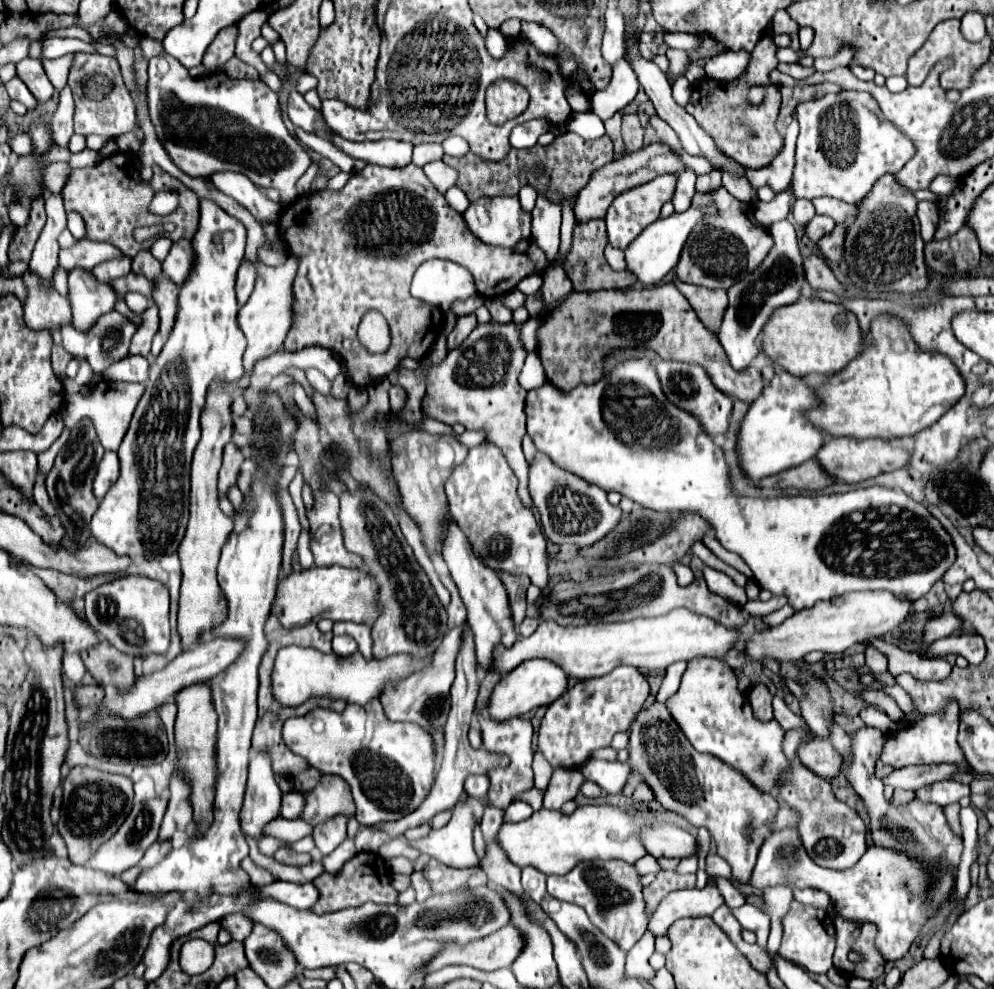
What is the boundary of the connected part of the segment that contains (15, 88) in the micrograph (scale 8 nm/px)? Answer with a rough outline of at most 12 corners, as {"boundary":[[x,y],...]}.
{"boundary":[[16,75],[4,83],[10,99],[36,109],[36,99]]}

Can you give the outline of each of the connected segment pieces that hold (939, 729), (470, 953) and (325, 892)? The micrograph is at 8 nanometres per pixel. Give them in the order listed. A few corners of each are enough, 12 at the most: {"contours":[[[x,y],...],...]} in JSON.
{"contours":[[[958,705],[886,739],[894,769],[952,763],[978,773],[958,747]],[[518,927],[468,947],[448,947],[430,971],[464,963],[482,971],[510,967],[524,949]],[[358,853],[336,879],[312,881],[310,911],[328,913],[369,901],[394,904],[399,893],[376,853]]]}

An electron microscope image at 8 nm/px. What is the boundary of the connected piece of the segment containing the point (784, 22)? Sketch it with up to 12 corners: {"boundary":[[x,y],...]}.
{"boundary":[[784,9],[774,15],[774,33],[796,35],[800,25]]}

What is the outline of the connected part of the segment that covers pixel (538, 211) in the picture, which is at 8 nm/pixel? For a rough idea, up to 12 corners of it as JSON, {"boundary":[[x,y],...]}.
{"boundary":[[538,195],[532,237],[554,261],[560,245],[560,207]]}

